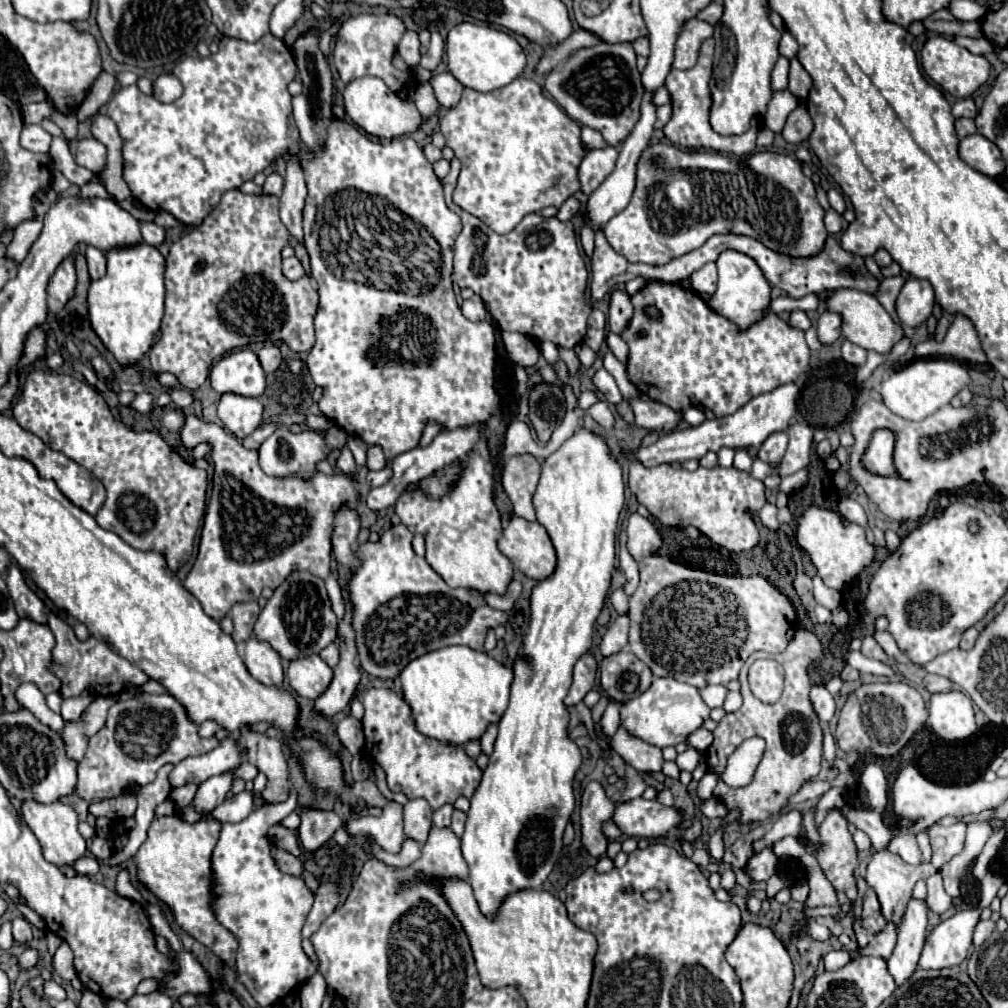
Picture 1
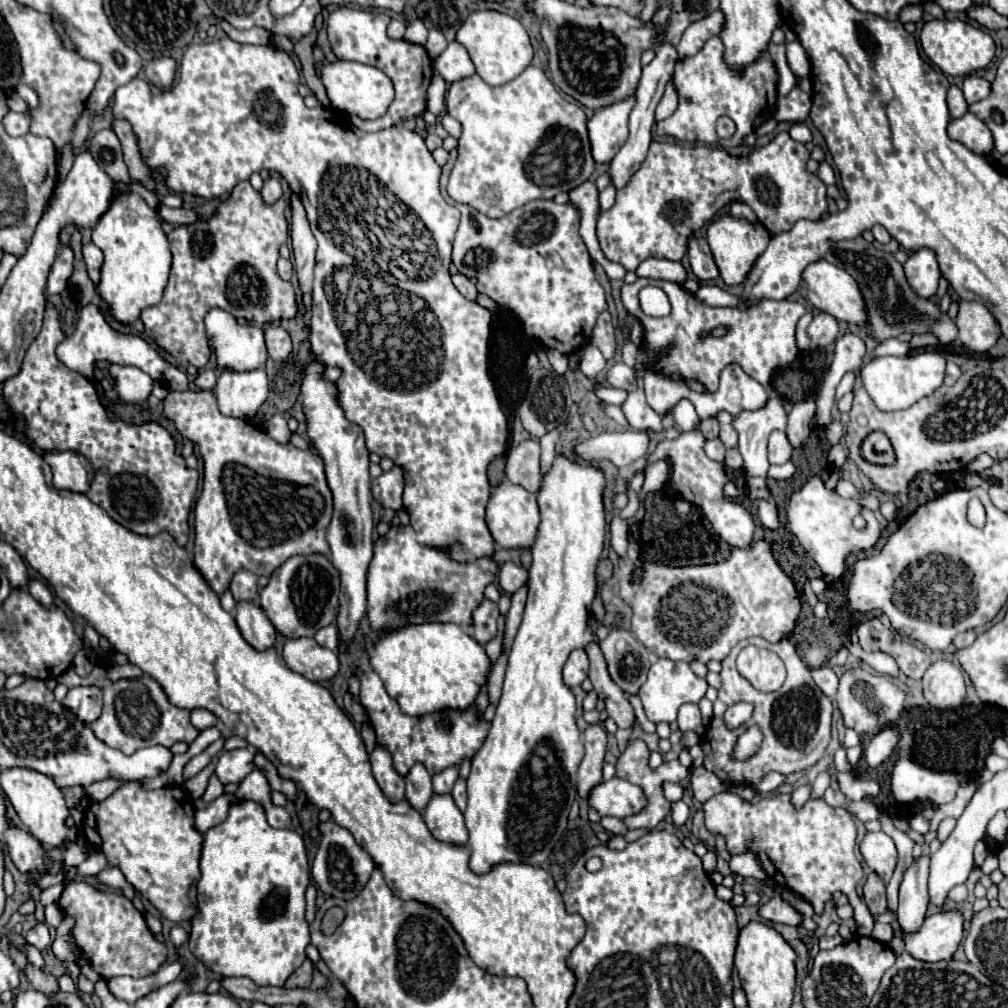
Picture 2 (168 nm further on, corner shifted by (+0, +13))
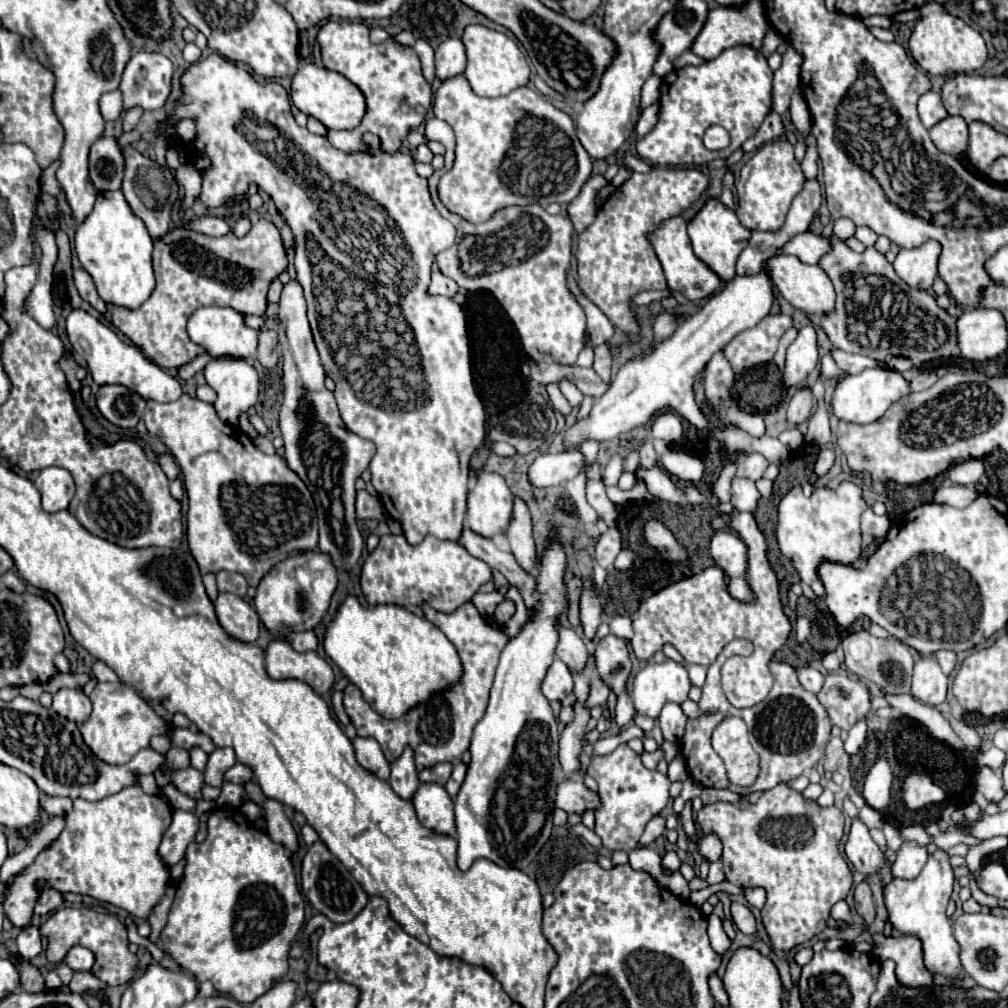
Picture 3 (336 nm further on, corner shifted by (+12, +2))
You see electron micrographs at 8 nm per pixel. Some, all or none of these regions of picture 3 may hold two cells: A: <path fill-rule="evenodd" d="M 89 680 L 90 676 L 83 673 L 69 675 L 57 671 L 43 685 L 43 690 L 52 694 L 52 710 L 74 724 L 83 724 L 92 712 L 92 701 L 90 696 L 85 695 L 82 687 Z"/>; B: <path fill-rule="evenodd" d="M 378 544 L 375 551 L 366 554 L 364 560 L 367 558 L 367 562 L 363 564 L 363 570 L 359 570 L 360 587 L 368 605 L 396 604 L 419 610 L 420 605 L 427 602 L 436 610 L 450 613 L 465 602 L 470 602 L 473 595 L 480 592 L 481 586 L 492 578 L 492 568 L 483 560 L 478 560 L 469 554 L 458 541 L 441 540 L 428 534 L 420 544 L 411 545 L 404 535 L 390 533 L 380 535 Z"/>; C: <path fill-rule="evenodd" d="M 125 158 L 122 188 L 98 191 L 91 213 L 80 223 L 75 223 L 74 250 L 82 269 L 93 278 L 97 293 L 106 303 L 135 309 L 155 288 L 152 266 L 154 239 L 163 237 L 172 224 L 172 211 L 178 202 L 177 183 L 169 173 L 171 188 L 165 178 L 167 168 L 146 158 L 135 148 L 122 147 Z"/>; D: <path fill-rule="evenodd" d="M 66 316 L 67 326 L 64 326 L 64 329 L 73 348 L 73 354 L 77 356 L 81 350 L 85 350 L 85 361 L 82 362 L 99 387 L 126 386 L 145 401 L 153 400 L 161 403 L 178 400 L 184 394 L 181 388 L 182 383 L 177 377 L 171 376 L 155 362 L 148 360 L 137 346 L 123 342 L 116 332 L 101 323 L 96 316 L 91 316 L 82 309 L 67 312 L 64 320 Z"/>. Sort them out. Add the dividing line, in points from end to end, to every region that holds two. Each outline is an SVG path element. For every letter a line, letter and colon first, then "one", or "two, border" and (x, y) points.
A: two, border (81, 687), (64, 686), (52, 695)
B: one
C: two, border (119, 189), (122, 191), (130, 209), (143, 222), (153, 239)
D: one

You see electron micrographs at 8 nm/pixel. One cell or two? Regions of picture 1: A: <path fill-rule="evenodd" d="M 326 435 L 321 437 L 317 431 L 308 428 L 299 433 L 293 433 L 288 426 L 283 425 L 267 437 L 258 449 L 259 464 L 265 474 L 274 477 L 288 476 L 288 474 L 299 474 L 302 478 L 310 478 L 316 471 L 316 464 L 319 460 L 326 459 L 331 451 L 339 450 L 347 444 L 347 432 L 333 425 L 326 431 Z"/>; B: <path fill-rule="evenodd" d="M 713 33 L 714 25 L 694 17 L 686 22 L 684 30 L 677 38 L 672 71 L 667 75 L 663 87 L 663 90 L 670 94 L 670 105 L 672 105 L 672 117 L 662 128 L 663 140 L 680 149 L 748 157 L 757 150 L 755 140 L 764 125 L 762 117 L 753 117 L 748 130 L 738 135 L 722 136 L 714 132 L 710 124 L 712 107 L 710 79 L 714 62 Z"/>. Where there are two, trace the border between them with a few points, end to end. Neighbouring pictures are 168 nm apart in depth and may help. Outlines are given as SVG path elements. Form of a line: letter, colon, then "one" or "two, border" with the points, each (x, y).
A: one
B: two, border (711, 38), (708, 37), (700, 45), (696, 62), (689, 69), (672, 69)

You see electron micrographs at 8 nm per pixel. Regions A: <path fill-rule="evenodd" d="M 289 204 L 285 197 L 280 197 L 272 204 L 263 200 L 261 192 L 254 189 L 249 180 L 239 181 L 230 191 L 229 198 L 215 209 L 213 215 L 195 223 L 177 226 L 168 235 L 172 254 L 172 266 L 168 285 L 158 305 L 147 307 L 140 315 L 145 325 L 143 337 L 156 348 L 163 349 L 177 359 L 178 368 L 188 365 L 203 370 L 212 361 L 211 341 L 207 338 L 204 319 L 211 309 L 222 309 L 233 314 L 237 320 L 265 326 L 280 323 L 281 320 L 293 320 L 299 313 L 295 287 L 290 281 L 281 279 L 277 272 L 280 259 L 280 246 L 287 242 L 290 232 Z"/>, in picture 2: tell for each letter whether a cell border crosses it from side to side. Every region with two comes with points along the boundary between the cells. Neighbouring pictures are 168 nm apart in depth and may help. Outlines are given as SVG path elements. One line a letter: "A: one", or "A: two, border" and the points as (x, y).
A: one

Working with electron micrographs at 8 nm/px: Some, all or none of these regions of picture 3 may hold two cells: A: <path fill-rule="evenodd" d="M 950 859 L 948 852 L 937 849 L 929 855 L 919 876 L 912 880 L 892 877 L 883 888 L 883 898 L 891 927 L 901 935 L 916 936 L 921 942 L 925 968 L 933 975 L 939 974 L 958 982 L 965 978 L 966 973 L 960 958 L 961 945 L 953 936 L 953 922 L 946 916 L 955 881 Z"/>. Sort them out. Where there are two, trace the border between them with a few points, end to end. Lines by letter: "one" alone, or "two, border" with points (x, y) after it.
A: one

